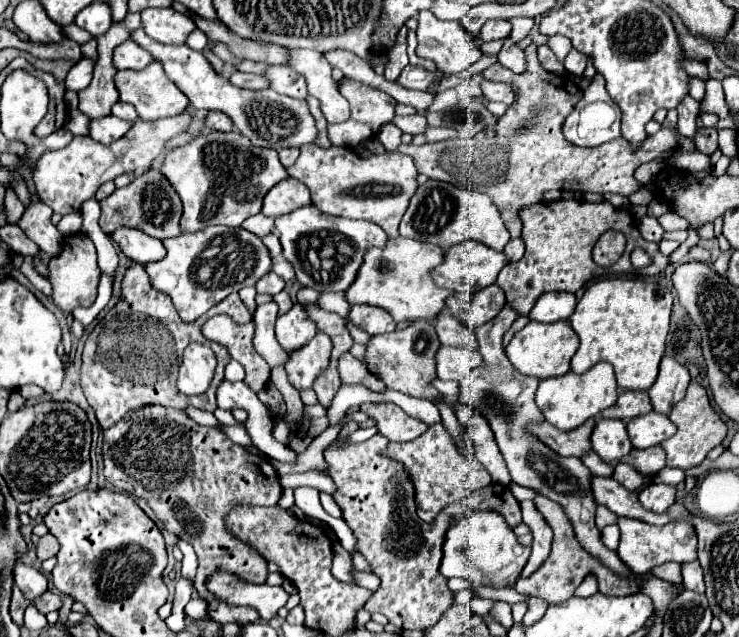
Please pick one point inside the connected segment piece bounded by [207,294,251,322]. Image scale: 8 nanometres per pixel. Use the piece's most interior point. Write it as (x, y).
(233, 306)

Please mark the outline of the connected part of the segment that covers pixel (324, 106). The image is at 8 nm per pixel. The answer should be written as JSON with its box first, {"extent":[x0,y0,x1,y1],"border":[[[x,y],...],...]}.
{"extent":[287,48,349,122],"border":[[[301,48],[289,50],[287,66],[305,76],[309,94],[321,102],[321,110],[323,110],[327,122],[347,120],[349,104],[337,90],[337,84],[331,78],[331,66],[321,52],[301,50]]]}

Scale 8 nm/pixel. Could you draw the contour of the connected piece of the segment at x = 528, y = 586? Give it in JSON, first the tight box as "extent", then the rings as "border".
{"extent":[515,496,639,604],"border":[[[537,496],[535,500],[535,506],[537,510],[543,514],[543,518],[547,520],[547,524],[551,526],[553,530],[553,550],[549,554],[549,558],[529,576],[529,578],[521,578],[517,580],[515,584],[515,590],[519,594],[529,594],[529,596],[537,596],[537,598],[543,598],[547,600],[547,604],[561,604],[565,600],[569,600],[577,586],[583,582],[583,578],[587,574],[595,574],[597,576],[597,582],[599,582],[599,592],[603,594],[611,594],[611,596],[629,596],[629,594],[635,594],[639,592],[635,588],[635,584],[631,584],[631,580],[619,580],[619,576],[615,576],[607,566],[599,564],[599,560],[595,560],[589,552],[585,552],[581,548],[581,544],[577,542],[575,538],[575,532],[571,528],[571,520],[567,518],[565,510],[561,504],[557,504],[555,500],[549,500],[545,496]]]}

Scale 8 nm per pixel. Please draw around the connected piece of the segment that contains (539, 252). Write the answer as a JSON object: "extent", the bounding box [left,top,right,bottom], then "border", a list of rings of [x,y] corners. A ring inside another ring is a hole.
{"extent":[497,198,667,316],"border":[[[575,198],[571,200],[555,200],[555,202],[539,202],[529,204],[519,210],[521,222],[523,222],[523,242],[525,242],[525,254],[521,260],[507,264],[497,278],[497,284],[505,292],[507,306],[515,310],[519,316],[527,316],[537,302],[537,298],[545,292],[577,292],[585,282],[605,276],[605,274],[635,274],[635,276],[655,276],[667,266],[667,256],[659,254],[657,244],[643,240],[643,236],[637,230],[635,220],[631,218],[631,212],[617,210],[609,202],[579,202]],[[605,230],[621,230],[627,236],[627,248],[619,262],[615,262],[609,268],[599,268],[591,258],[591,248],[595,240]],[[641,246],[649,256],[651,264],[645,268],[633,268],[629,256],[631,250]]]}

